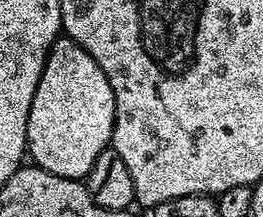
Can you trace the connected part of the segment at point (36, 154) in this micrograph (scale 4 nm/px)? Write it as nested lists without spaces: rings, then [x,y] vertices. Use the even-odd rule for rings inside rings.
[[[56,39],[29,109],[27,155],[30,162],[57,177],[86,180],[93,161],[111,147],[114,124],[115,98],[109,77],[101,73],[101,65],[72,39]]]

